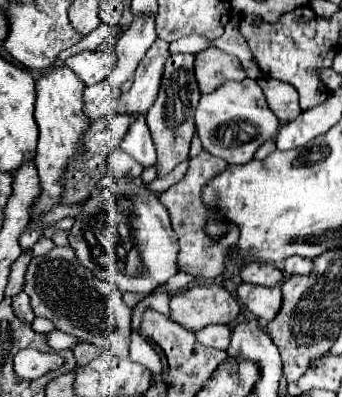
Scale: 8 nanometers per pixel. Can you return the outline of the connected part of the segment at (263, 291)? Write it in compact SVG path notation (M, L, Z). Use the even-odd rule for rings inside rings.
M240 284L238 288L240 302L260 320L272 322L276 312L280 312L280 286L254 286L254 284Z

